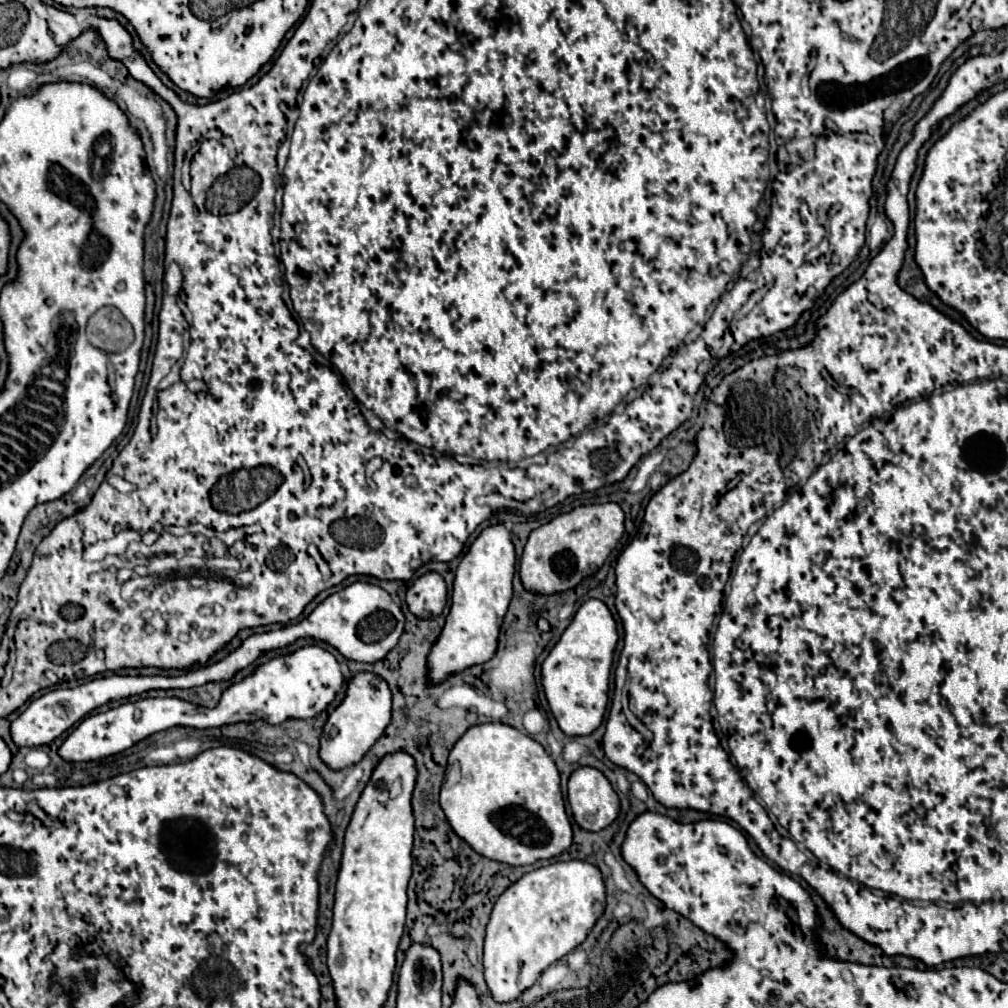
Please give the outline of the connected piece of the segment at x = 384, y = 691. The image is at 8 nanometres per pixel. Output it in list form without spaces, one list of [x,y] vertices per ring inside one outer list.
[[[363,671],[357,673],[345,691],[345,699],[341,705],[329,715],[323,733],[321,733],[321,759],[331,769],[345,769],[363,759],[363,755],[375,745],[375,741],[383,735],[385,727],[391,721],[391,689],[385,679],[377,677],[375,673]]]

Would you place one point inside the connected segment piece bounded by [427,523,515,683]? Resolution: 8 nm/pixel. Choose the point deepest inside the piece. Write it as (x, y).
(482, 590)

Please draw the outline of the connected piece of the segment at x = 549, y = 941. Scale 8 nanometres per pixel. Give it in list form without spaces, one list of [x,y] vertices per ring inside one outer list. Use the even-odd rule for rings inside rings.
[[[571,859],[535,869],[513,883],[495,903],[485,937],[483,973],[495,1003],[511,1003],[527,991],[543,969],[577,949],[601,919],[607,889],[597,865]]]

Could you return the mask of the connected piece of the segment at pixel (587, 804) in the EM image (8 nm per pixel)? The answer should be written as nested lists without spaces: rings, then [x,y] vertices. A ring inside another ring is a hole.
[[[579,767],[569,777],[569,803],[575,821],[585,831],[601,831],[609,827],[621,813],[621,801],[595,767]]]

